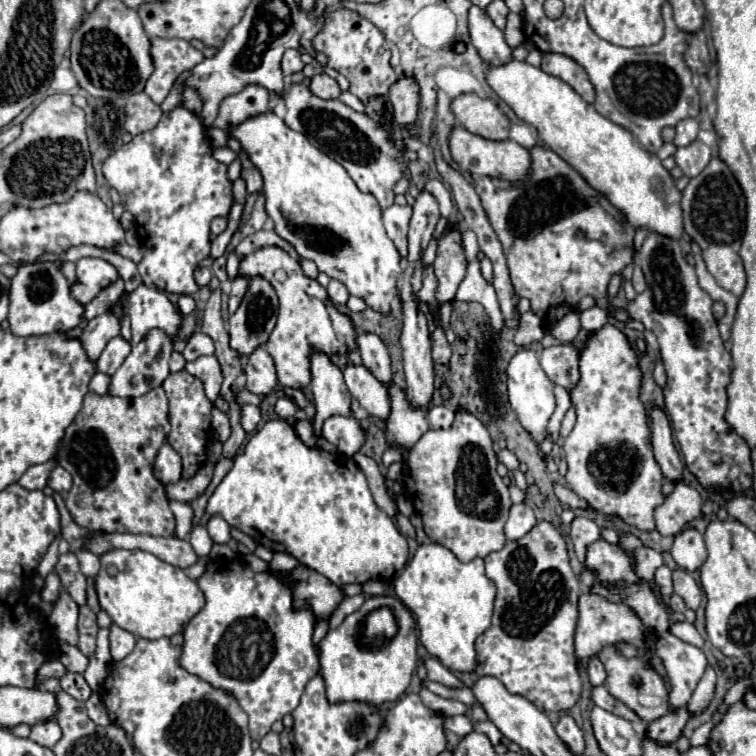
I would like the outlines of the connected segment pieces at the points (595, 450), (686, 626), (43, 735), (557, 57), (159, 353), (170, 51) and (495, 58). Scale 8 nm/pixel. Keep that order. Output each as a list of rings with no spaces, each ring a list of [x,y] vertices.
[[[604,324],[600,330],[588,334],[588,344],[584,344],[584,348],[580,350],[578,364],[580,380],[570,390],[572,406],[576,410],[576,424],[562,446],[564,458],[568,462],[568,488],[580,498],[584,498],[596,512],[602,512],[606,516],[618,516],[626,524],[650,532],[656,528],[654,510],[664,504],[664,476],[652,454],[648,416],[640,400],[642,370],[638,366],[638,352],[630,346],[622,330],[618,330],[614,324]]]
[[[688,620],[670,624],[670,632],[672,632],[676,638],[680,638],[680,640],[684,640],[684,642],[696,646],[696,648],[702,648],[702,646],[704,646],[704,638],[698,634],[698,630],[696,630]]]
[[[46,720],[44,724],[34,724],[32,726],[32,734],[30,738],[42,746],[48,746],[52,748],[58,740],[60,740],[62,732],[60,732],[60,726],[56,720]]]
[[[546,52],[546,54],[542,54],[542,66],[540,68],[544,72],[548,72],[550,76],[556,76],[556,78],[564,80],[566,84],[570,84],[586,102],[594,102],[594,86],[590,84],[588,74],[570,56]]]
[[[150,330],[142,342],[138,342],[130,356],[124,360],[124,364],[116,370],[116,374],[112,376],[112,384],[110,384],[110,394],[114,396],[128,396],[128,398],[138,398],[142,394],[146,394],[148,390],[160,386],[170,370],[168,370],[168,362],[170,362],[170,354],[172,354],[172,346],[174,346],[174,340],[164,332],[164,330]]]
[[[152,38],[152,60],[154,60],[154,74],[146,82],[144,92],[156,102],[162,104],[162,100],[168,96],[170,88],[174,86],[176,78],[184,72],[192,70],[200,60],[204,60],[202,52],[198,52],[190,42],[186,40],[162,40]]]
[[[472,6],[468,20],[470,20],[470,26],[468,26],[470,40],[478,50],[480,58],[492,66],[508,64],[508,60],[512,60],[512,48],[506,44],[502,30],[498,30],[492,24],[488,14],[482,8]]]

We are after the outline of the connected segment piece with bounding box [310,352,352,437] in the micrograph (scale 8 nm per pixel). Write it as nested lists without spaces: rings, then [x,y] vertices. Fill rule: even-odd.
[[[312,352],[312,394],[314,394],[314,406],[316,406],[316,420],[314,420],[314,434],[322,437],[322,422],[334,414],[340,416],[352,416],[350,410],[350,392],[344,384],[342,372],[330,362],[330,358],[322,352]]]

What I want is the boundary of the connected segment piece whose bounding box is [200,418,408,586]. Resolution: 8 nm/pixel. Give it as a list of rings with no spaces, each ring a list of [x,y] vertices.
[[[282,418],[266,422],[256,434],[252,434],[244,452],[234,458],[234,466],[210,496],[200,524],[206,524],[216,514],[258,544],[274,552],[292,554],[300,564],[320,572],[338,586],[390,580],[408,562],[406,538],[398,532],[392,518],[374,504],[366,476],[358,464],[340,452],[308,448],[298,438],[294,426]]]

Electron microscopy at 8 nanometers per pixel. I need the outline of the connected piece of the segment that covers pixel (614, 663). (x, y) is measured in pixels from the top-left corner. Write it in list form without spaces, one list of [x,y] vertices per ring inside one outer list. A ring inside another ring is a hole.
[[[606,646],[606,648],[600,652],[600,662],[606,666],[608,678],[606,678],[606,684],[604,684],[604,686],[608,688],[608,692],[610,692],[616,700],[620,700],[620,702],[624,702],[628,708],[632,708],[644,722],[658,720],[660,716],[664,716],[664,714],[668,712],[668,688],[666,688],[662,676],[660,676],[658,672],[654,672],[652,668],[646,668],[640,658],[630,658],[630,660],[628,660],[628,658],[620,656],[614,646]],[[638,694],[654,694],[654,696],[662,698],[662,704],[660,704],[658,708],[644,708],[644,706],[640,706],[640,702],[638,702]]]

